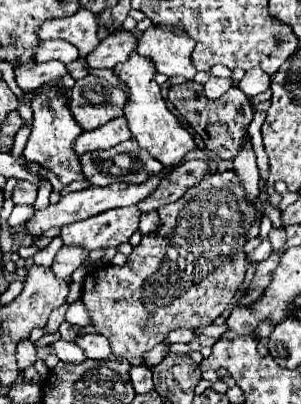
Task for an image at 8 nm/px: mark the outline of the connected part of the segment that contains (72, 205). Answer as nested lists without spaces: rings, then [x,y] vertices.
[[[162,170],[160,176],[152,178],[152,180],[146,180],[142,184],[126,184],[126,182],[114,182],[114,184],[108,184],[104,188],[100,186],[92,186],[92,188],[86,188],[86,190],[80,190],[80,192],[72,192],[68,196],[62,196],[60,202],[56,204],[50,204],[48,208],[44,210],[34,210],[32,218],[28,222],[24,222],[24,228],[26,228],[26,234],[30,236],[40,236],[42,232],[46,232],[48,228],[62,228],[66,224],[74,224],[78,220],[84,220],[84,218],[90,218],[90,216],[96,216],[104,210],[110,210],[110,208],[118,208],[118,206],[132,206],[136,202],[140,202],[144,196],[148,196],[148,192],[152,192],[158,184],[158,180],[166,174],[168,170]]]

